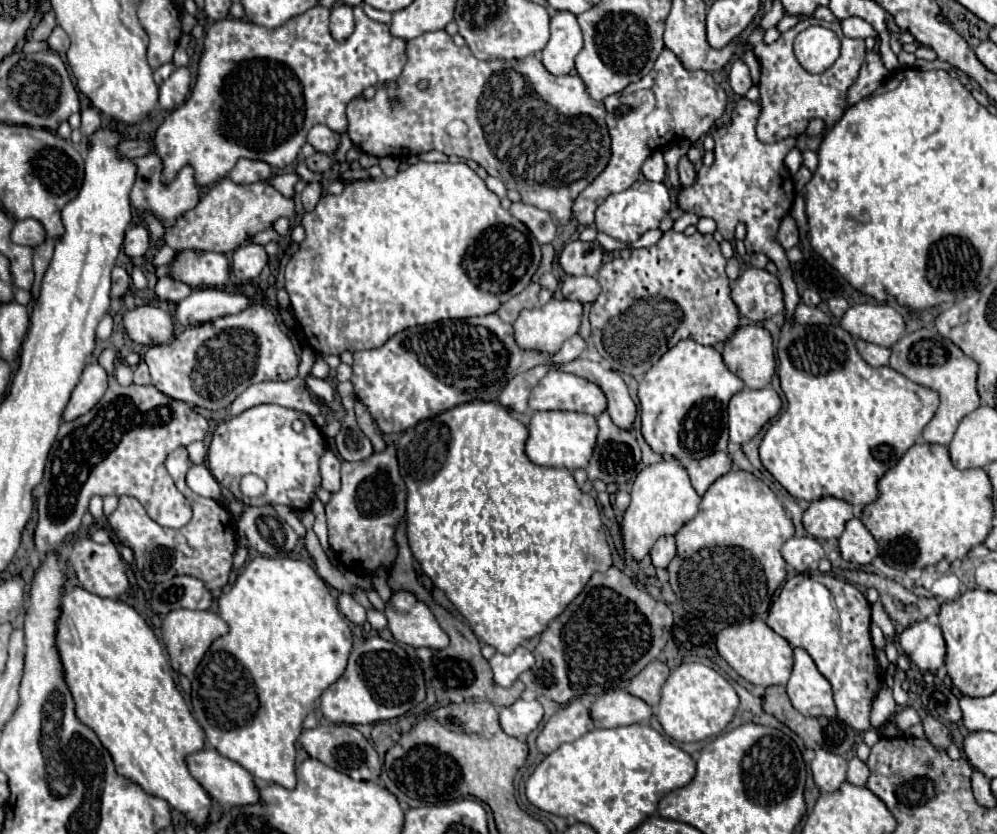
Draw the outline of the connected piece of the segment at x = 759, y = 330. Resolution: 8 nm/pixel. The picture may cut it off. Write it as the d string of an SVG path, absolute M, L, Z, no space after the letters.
M746 324L740 326L724 344L724 352L722 352L724 364L728 366L730 372L734 372L738 378L744 380L744 384L748 388L766 388L770 386L776 362L774 362L774 344L772 344L772 336L770 332L760 326L760 324Z

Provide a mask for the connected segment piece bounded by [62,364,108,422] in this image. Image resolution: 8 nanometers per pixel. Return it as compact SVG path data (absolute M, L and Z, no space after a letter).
M88 364L82 372L82 378L78 382L78 386L72 390L70 402L64 410L64 420L76 420L78 416L90 412L94 408L94 404L102 398L102 394L106 392L106 372L102 370L100 364Z

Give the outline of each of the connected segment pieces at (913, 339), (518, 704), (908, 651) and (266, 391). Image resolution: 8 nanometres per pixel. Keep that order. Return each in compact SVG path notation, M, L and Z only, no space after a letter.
M916 330L912 334L906 334L904 338L900 338L892 348L892 356L890 356L890 366L904 374L908 380L926 386L934 392L938 392L940 396L940 406L934 414L934 418L926 424L922 438L928 444L942 444L948 446L958 422L970 414L972 410L976 410L980 406L980 398L976 392L976 372L978 366L972 358L968 358L958 346L954 346L950 340L942 338L940 334L936 334L936 330Z
M516 700L510 706L504 706L500 712L500 726L508 736L526 738L534 728L538 728L544 710L538 700Z
M916 622L906 628L898 636L900 648L904 654L922 670L922 672L936 672L944 664L946 644L942 638L942 630L930 622Z
M309 346L303 348L298 376L294 380L252 384L228 406L228 416L238 416L240 412L258 404L278 404L284 408L292 408L292 410L300 410L310 416L316 416L320 408L318 404L312 402L306 386L306 376L311 373L314 363L315 358L311 348Z

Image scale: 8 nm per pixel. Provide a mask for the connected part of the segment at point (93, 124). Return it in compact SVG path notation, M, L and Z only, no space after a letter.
M86 108L80 112L82 114L82 124L80 124L80 130L82 130L82 136L90 136L92 132L96 132L100 126L102 126L102 120L100 120L100 114L94 110L94 108Z

